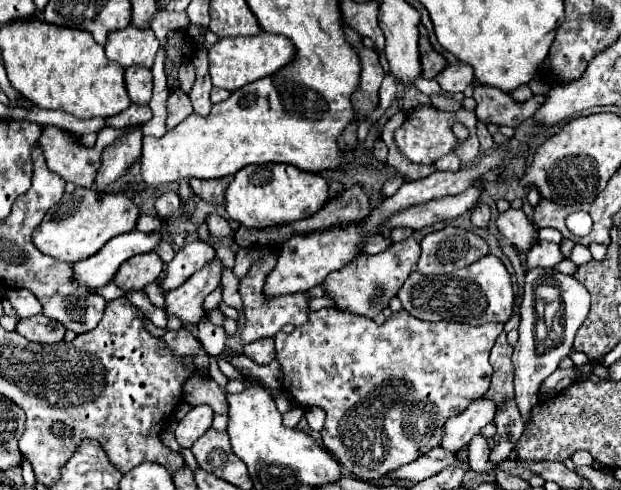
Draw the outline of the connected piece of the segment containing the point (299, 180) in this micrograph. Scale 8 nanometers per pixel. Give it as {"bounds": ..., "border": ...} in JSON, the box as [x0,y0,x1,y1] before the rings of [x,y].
{"bounds":[226,163,328,229],"border":[[[260,163],[248,165],[234,175],[234,181],[226,191],[226,211],[230,219],[244,227],[264,229],[312,217],[328,199],[328,181],[322,175],[314,175],[284,163]]]}

